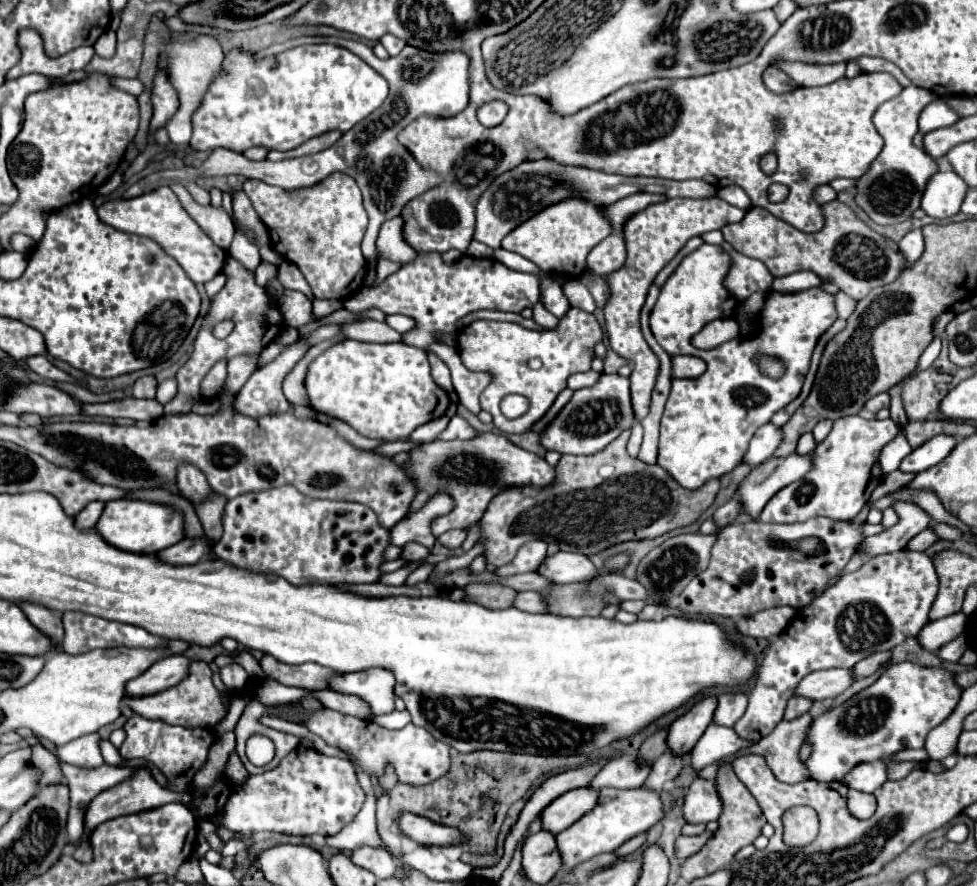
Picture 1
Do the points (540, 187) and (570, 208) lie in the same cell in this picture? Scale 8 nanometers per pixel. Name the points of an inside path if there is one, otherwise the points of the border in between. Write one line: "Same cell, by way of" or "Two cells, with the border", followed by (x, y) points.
Two cells, with the border (502, 246), (503, 239), (520, 224), (526, 222), (530, 215), (534, 215), (536, 212), (573, 195), (585, 197), (591, 203), (603, 208)

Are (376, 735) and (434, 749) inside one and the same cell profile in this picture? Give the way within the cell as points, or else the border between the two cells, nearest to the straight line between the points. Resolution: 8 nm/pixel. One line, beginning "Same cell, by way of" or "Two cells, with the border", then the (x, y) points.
Same cell, by way of (403, 752)

